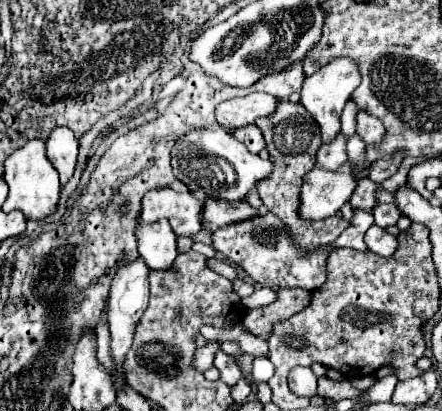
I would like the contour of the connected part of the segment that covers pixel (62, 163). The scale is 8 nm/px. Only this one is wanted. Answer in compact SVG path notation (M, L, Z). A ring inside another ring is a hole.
M54 127L46 139L46 157L60 173L60 181L66 183L76 167L78 139L68 127Z

